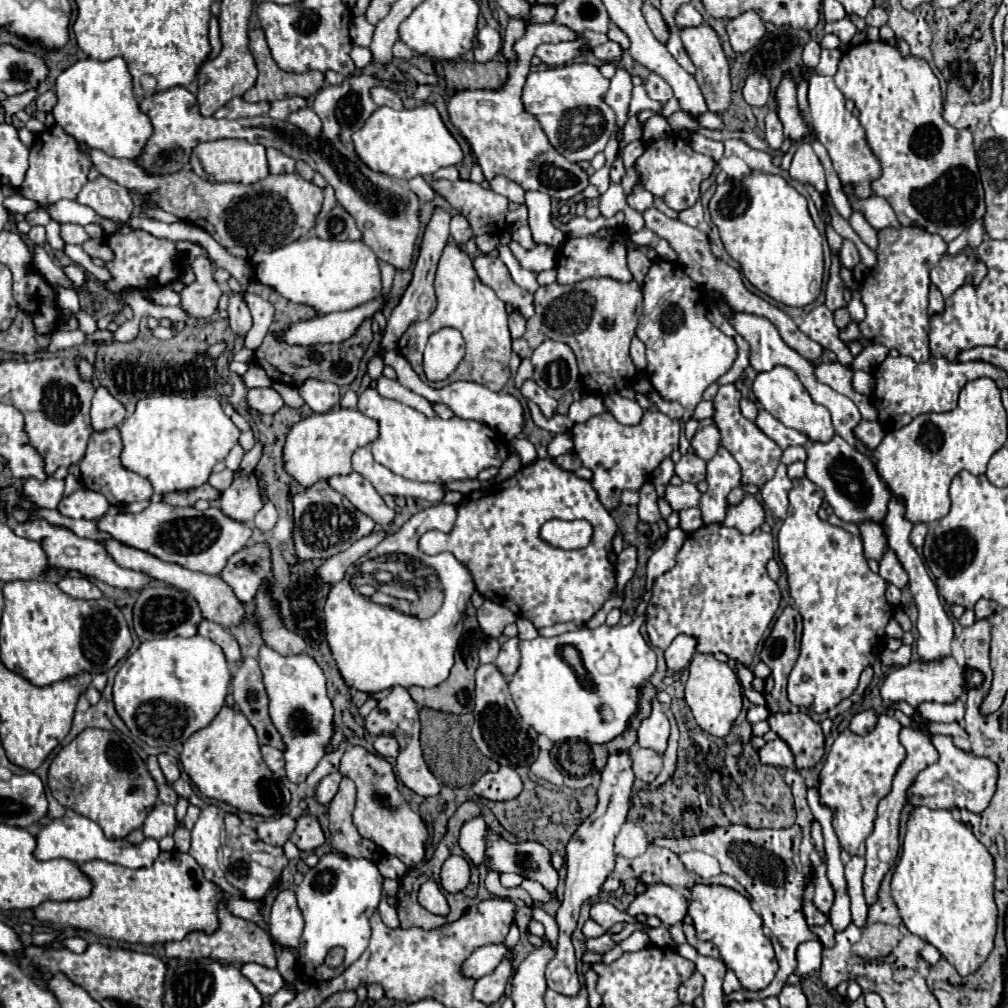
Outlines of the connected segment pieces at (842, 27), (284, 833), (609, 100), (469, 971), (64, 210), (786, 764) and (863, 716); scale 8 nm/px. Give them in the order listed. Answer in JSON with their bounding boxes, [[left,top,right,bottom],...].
[[826,16,856,44],[256,814,296,846],[606,68,632,128],[462,944,510,980],[46,200,122,232],[758,738,794,768],[850,710,878,734]]

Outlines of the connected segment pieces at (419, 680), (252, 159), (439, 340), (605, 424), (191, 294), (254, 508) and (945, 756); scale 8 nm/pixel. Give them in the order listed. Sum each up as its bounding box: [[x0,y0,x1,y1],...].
[[324,516,474,694],[194,140,268,184],[423,328,464,381],[570,410,680,510],[180,258,222,318],[220,474,264,524],[908,734,998,814]]

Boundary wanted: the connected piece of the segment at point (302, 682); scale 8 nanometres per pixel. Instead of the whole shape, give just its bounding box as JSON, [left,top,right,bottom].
[258,646,334,784]

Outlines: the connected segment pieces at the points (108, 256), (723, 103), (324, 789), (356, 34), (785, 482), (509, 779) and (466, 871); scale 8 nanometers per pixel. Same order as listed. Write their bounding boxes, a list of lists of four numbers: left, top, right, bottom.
[[82,240,114,262],[680,24,730,114],[314,772,342,806],[350,16,374,46],[760,464,792,520],[474,766,522,800],[440,856,470,892]]

